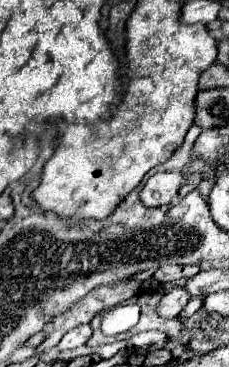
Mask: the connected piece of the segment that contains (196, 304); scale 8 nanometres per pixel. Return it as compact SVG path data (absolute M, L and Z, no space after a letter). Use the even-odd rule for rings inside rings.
M196 296L196 298L192 298L192 300L186 304L186 308L178 314L178 316L182 318L182 322L184 322L186 318L190 318L192 314L196 314L196 312L202 308L202 302L204 302L204 296Z

